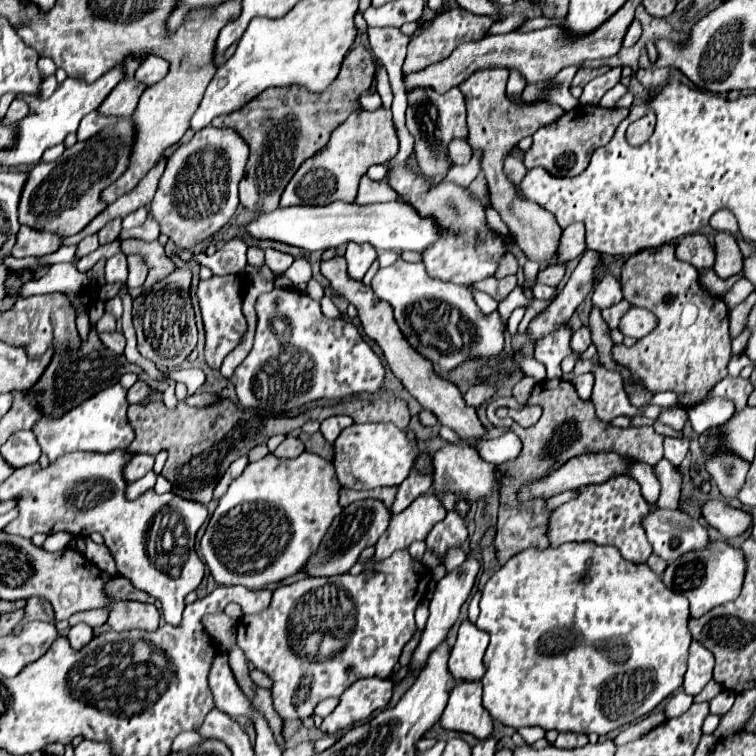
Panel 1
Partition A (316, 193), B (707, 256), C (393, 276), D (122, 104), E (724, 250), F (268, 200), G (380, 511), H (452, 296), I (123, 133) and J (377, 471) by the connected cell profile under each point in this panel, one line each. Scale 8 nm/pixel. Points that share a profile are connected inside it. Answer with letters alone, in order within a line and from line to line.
A
B
C H
D
E
F
G
I
J

